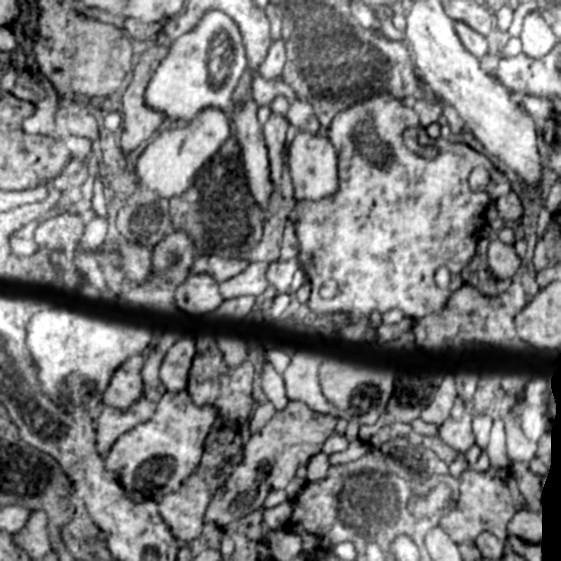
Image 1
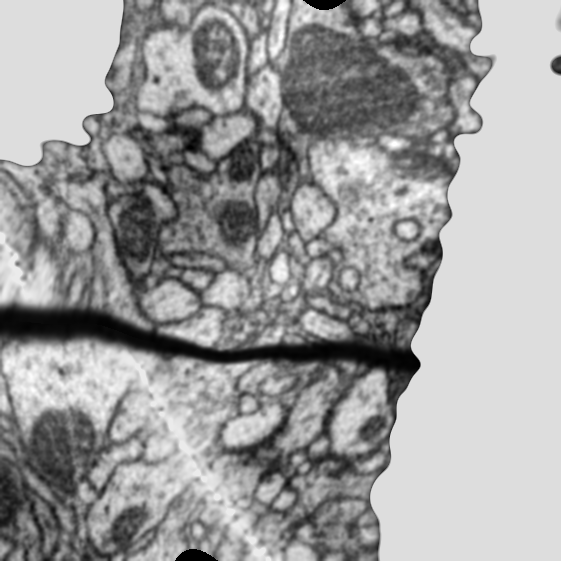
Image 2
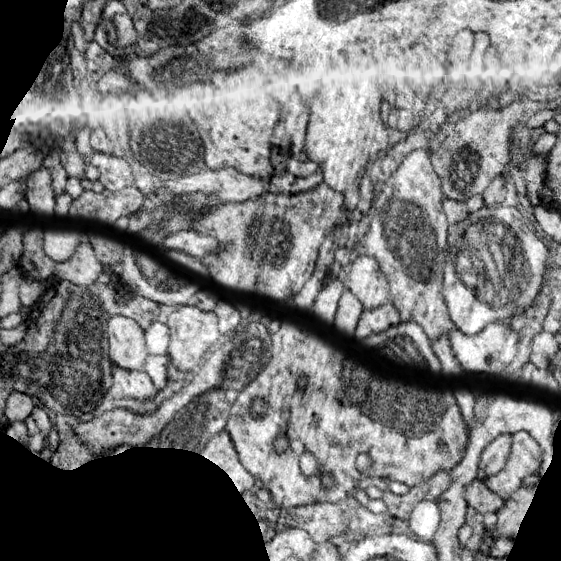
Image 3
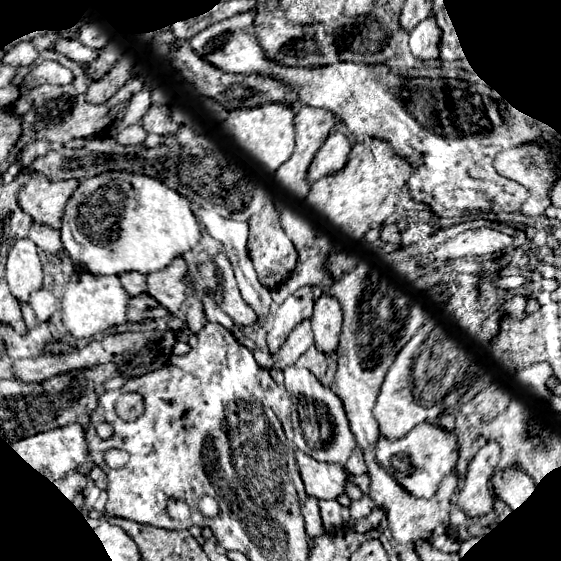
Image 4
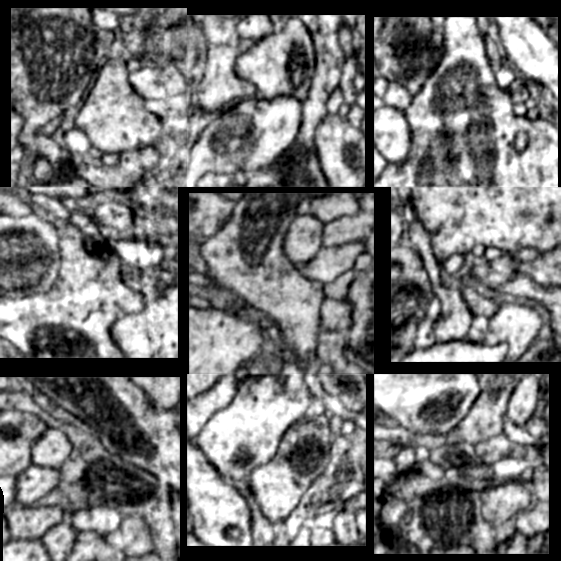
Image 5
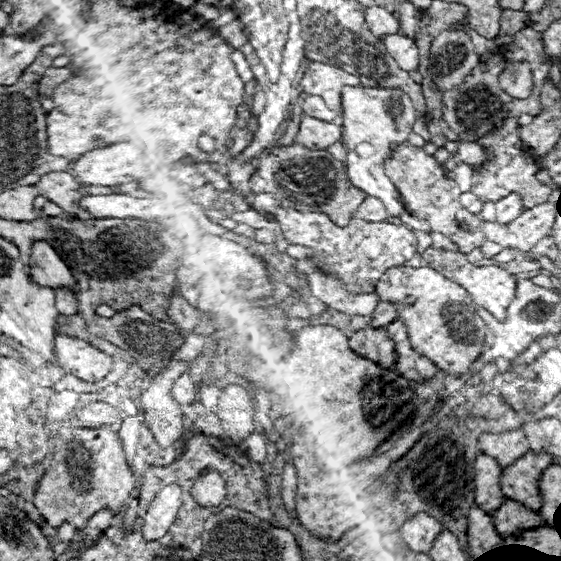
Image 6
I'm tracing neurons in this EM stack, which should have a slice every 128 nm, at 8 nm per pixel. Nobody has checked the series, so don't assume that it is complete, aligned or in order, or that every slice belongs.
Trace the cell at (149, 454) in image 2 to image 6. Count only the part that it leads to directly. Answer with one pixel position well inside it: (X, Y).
(384, 313)

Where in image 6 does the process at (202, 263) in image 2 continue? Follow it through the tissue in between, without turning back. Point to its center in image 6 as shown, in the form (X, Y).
(185, 316)

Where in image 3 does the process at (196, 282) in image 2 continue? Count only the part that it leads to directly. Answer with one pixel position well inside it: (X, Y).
(373, 321)

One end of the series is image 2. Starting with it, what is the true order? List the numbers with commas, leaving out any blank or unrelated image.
2, 6, 1, 5, 4, 3

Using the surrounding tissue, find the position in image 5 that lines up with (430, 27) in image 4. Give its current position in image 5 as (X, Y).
(46, 451)

